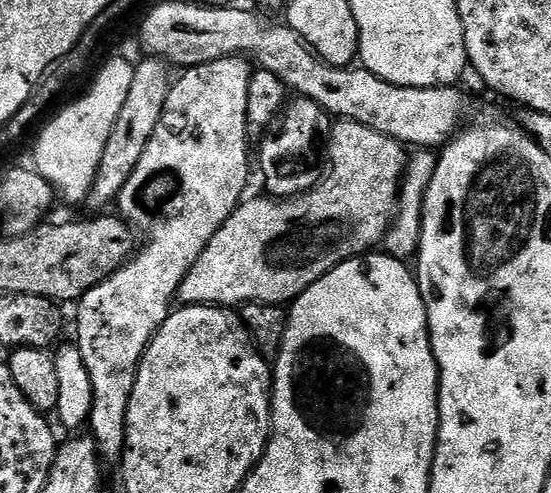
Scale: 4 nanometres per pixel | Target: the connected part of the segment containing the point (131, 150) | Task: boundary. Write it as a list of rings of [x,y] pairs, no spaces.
[[[151,56],[143,60],[145,62],[135,63],[136,71],[130,84],[130,92],[126,95],[126,104],[122,104],[122,112],[118,112],[118,120],[114,120],[110,140],[106,140],[102,148],[102,160],[98,164],[98,172],[86,199],[86,206],[96,210],[92,212],[107,211],[104,209],[119,199],[120,189],[124,187],[126,180],[130,180],[130,172],[134,172],[142,152],[146,152],[146,144],[150,144],[150,136],[154,136],[154,128],[158,128],[170,85],[169,67]]]

